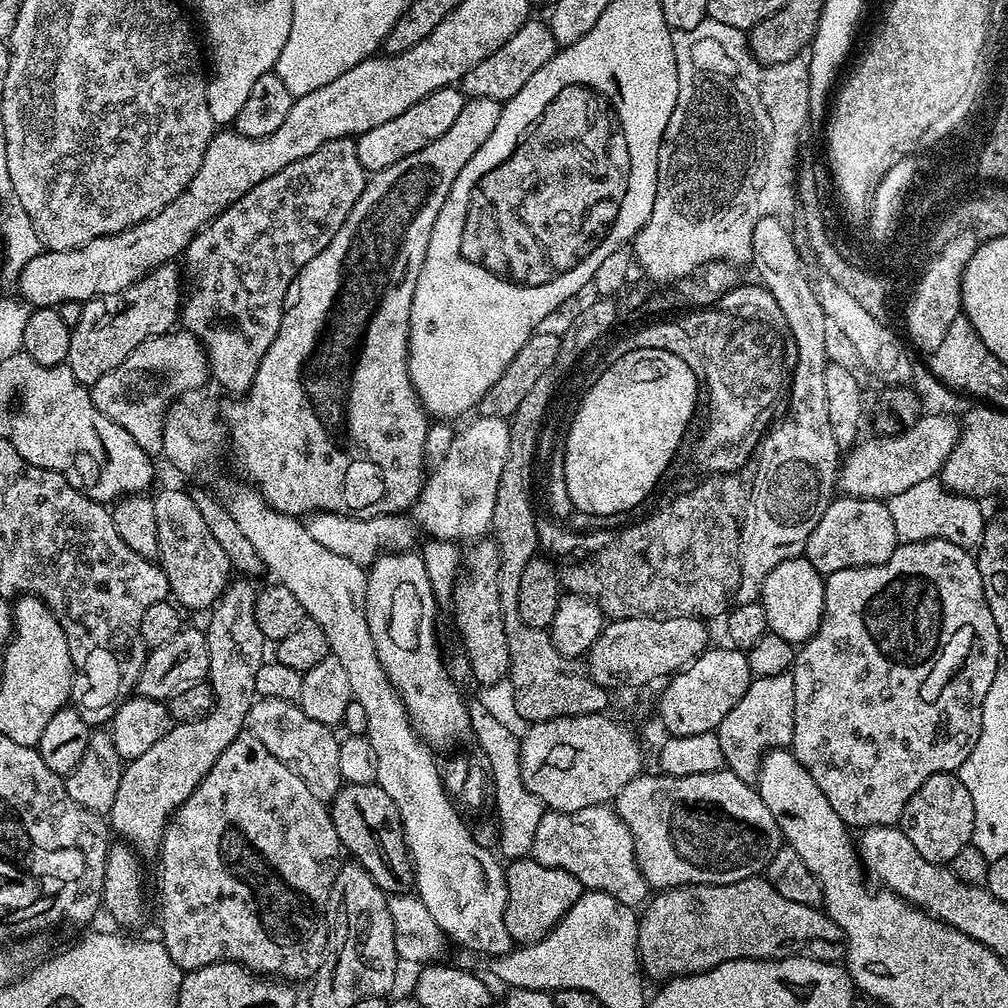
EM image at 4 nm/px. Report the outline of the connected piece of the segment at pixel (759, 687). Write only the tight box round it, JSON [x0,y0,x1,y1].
[716,671,794,782]

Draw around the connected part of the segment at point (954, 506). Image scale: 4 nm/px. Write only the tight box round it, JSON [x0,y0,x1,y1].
[886,479,986,549]

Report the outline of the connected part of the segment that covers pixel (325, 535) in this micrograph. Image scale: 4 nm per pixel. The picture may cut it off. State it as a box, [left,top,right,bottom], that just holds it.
[306,512,418,567]

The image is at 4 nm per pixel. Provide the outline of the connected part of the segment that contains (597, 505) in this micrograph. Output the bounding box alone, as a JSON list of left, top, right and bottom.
[564,349,702,515]

